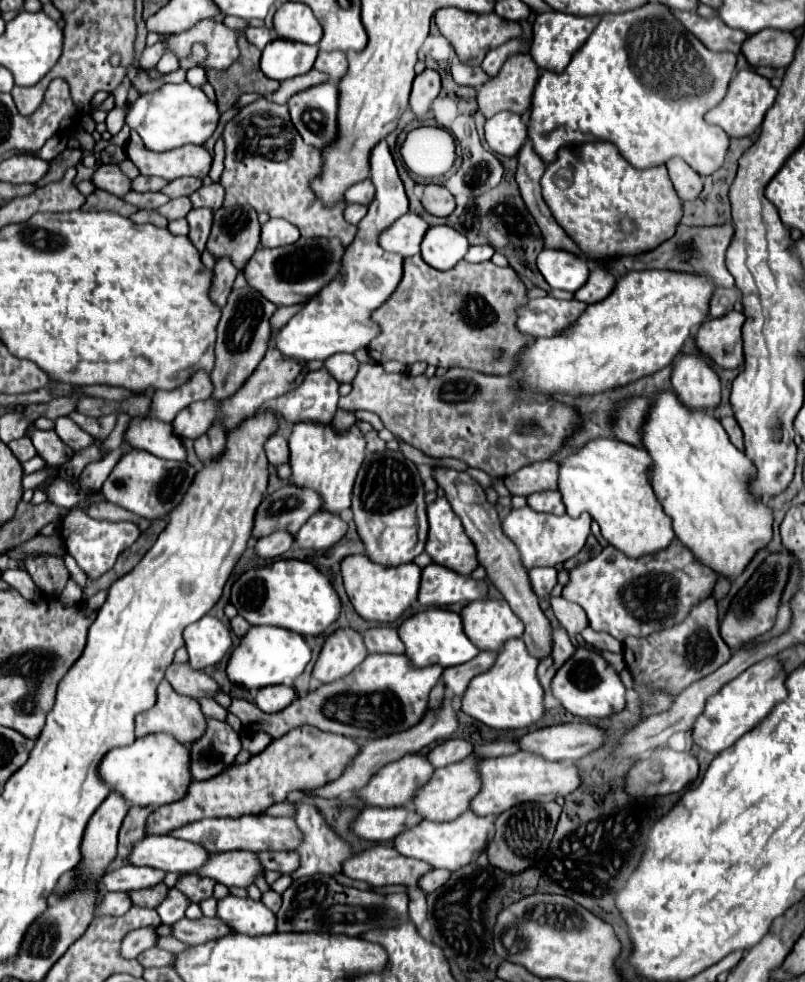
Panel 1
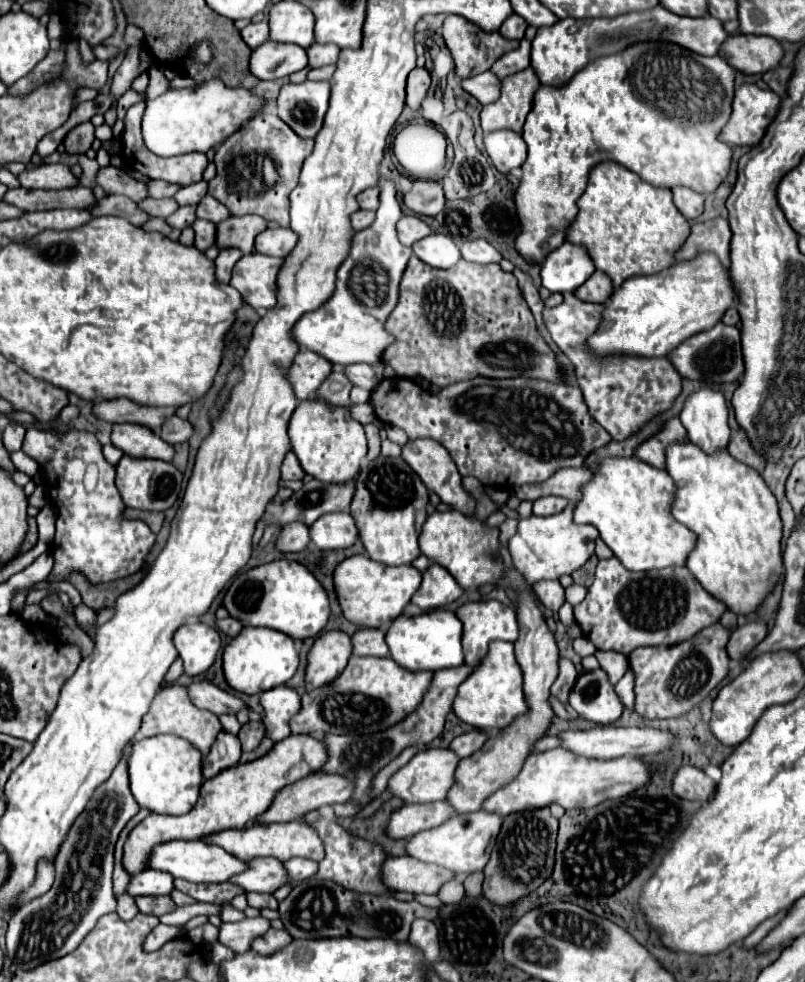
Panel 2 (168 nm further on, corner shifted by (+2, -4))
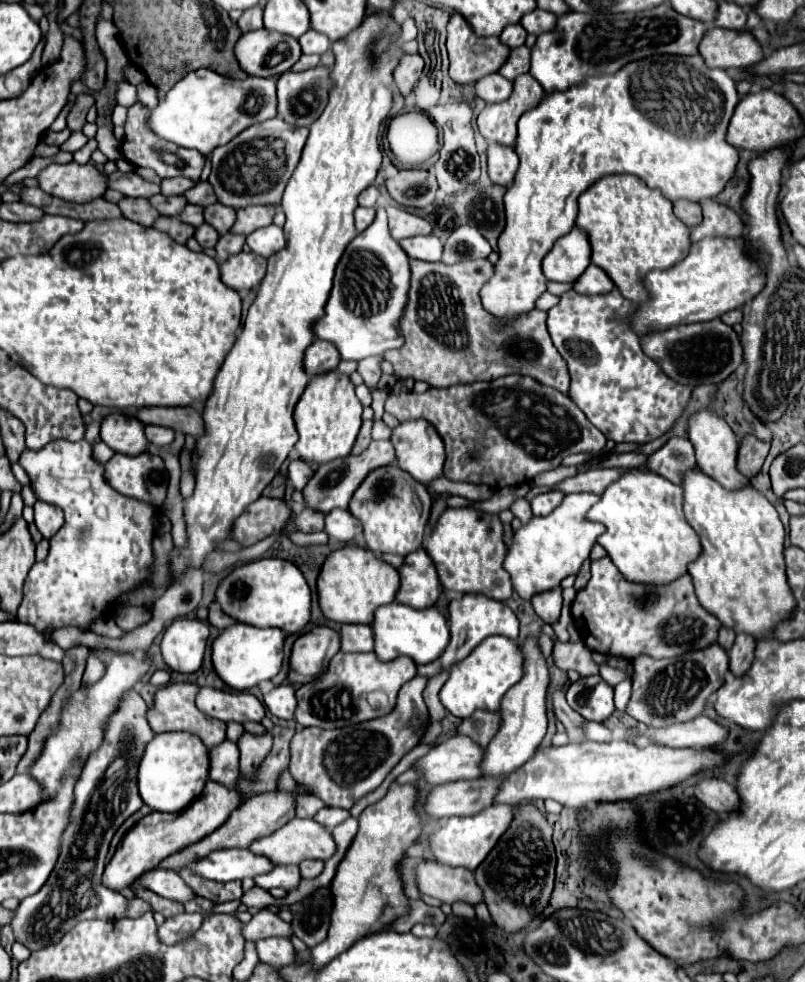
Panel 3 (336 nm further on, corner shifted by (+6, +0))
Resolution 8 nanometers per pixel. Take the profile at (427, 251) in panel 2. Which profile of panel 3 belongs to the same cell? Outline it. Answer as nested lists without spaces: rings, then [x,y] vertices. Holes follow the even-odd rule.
[[[430,234],[430,236],[414,236],[414,238],[404,238],[400,240],[402,250],[408,254],[408,258],[414,260],[426,260],[426,262],[436,262],[442,258],[442,242]]]

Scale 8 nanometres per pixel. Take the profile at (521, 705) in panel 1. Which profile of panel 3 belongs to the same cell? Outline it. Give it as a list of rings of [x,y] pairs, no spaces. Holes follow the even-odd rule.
[[[492,636],[480,642],[464,662],[456,662],[450,670],[450,678],[440,690],[440,702],[446,706],[446,710],[458,718],[472,716],[474,710],[498,710],[500,700],[506,694],[508,688],[512,688],[524,674],[524,658],[520,652],[520,646],[504,636]]]

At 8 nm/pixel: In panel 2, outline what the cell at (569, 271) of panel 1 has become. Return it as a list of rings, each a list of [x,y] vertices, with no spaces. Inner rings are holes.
[[[564,242],[560,248],[552,250],[540,268],[542,286],[550,292],[574,292],[580,288],[588,276],[594,272],[594,264],[588,254],[570,242]]]

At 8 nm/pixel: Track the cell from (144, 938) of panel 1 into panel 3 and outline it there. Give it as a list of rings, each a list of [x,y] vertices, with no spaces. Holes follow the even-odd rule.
[[[178,914],[174,918],[168,918],[160,928],[158,936],[164,944],[176,944],[184,938],[192,936],[202,926],[204,916],[202,914]]]

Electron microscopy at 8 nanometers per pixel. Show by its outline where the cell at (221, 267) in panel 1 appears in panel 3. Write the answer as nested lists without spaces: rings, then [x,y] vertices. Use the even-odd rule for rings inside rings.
[[[232,232],[220,236],[220,240],[218,240],[218,244],[216,244],[218,262],[224,262],[228,256],[242,252],[244,240],[246,240],[246,236],[242,236],[242,234],[232,234]]]

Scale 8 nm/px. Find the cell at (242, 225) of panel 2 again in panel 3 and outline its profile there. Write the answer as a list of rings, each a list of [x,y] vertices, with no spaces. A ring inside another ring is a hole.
[[[246,206],[246,208],[240,208],[236,224],[232,226],[232,232],[248,236],[256,228],[272,224],[274,214],[276,214],[276,206]]]

